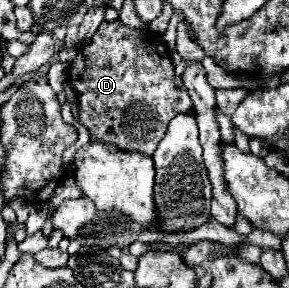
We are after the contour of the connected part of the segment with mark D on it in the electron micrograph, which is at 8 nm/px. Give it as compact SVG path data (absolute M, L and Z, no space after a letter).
M120 19L112 23L102 21L92 41L78 47L78 55L68 67L68 79L78 93L78 121L90 131L92 143L110 143L124 151L140 151L144 155L152 155L156 149L156 139L162 139L170 119L180 111L192 111L190 95L186 95L182 79L174 73L170 51L164 39L148 29L130 29Z

